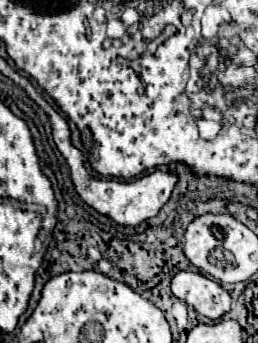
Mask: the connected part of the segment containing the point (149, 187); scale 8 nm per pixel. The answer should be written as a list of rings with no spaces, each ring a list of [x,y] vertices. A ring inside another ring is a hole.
[[[47,103],[47,115],[51,119],[51,125],[53,125],[53,141],[57,145],[57,149],[63,153],[63,157],[67,159],[67,165],[71,169],[71,179],[75,183],[75,189],[77,193],[81,195],[81,199],[91,205],[93,209],[97,209],[99,213],[103,215],[109,215],[113,221],[117,221],[119,225],[139,225],[143,223],[145,219],[153,217],[159,213],[159,209],[169,201],[173,189],[177,187],[177,173],[171,173],[171,171],[153,171],[153,173],[145,173],[141,177],[135,177],[135,181],[123,181],[123,183],[115,183],[111,179],[95,179],[89,175],[89,171],[85,169],[85,155],[81,149],[77,149],[71,141],[71,129],[69,129],[69,123],[67,119],[51,105]]]

